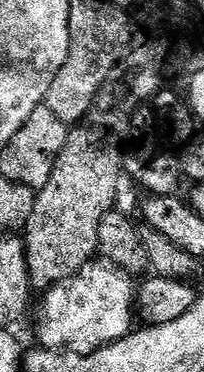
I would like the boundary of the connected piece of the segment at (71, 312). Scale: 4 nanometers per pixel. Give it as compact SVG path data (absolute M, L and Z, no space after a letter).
M95 259L85 265L79 273L51 285L45 290L42 310L38 313L38 341L44 349L57 349L72 353L91 353L101 345L111 345L129 336L135 328L136 321L136 285L130 281L131 274L106 259Z

